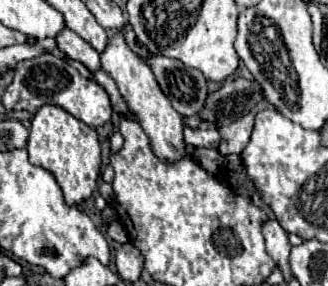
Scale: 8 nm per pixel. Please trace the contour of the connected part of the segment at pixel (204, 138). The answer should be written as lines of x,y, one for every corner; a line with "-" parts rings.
185,127
185,141
195,147
209,147
217,149
221,143
217,129
189,129

